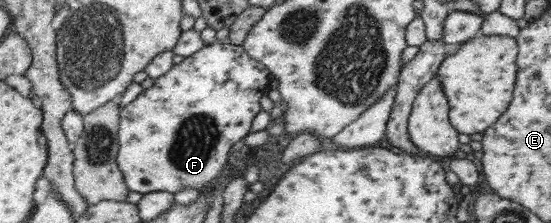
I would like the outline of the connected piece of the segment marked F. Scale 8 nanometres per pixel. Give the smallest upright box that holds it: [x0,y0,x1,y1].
[118,42,272,195]

